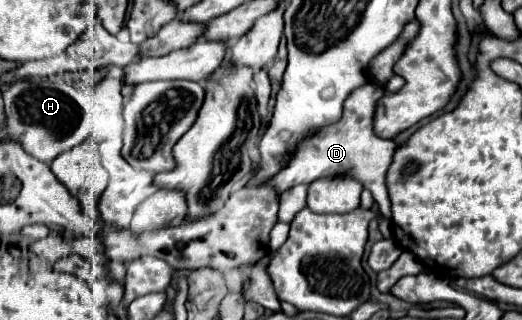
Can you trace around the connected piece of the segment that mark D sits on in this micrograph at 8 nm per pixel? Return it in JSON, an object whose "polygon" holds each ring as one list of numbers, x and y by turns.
{"polygon":[[367,82,361,88,357,88,357,92,351,92,349,98,345,100,345,110,343,110,341,120,337,124,329,124,321,128,317,136,309,136,309,140,305,140,305,144,301,144,301,148,297,150,297,156,293,156,293,160,289,160,289,164,281,168,281,172,277,172,277,176,273,176,273,180,265,182,263,186,271,186,279,196,297,184,309,184,323,176,351,174,373,194,375,202,379,204,381,214,391,218,389,196,385,188,385,172,395,152,395,142,387,142,375,136,373,126,371,126,373,108,383,94,385,90,377,82]]}

